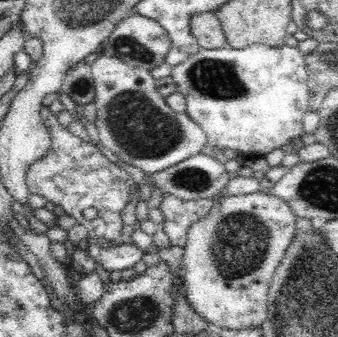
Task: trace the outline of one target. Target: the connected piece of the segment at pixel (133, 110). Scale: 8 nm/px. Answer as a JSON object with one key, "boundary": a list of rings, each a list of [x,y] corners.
{"boundary":[[[101,52],[91,66],[96,90],[94,103],[97,107],[97,119],[95,125],[100,142],[107,150],[116,154],[121,161],[137,166],[146,175],[155,174],[155,172],[161,172],[169,166],[179,164],[179,162],[201,153],[203,147],[208,145],[206,132],[197,123],[193,122],[186,113],[177,113],[165,103],[165,97],[157,92],[155,78],[150,70],[131,66],[119,58]]]}

